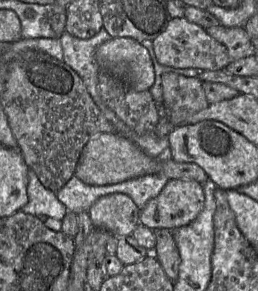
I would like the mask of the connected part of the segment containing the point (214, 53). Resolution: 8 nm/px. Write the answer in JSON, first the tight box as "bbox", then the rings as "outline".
{"bbox":[153,17,230,71],"outline":[[[185,17],[172,18],[165,30],[153,40],[153,49],[157,61],[166,67],[217,71],[225,69],[230,62],[226,46],[211,37],[203,27]]]}

